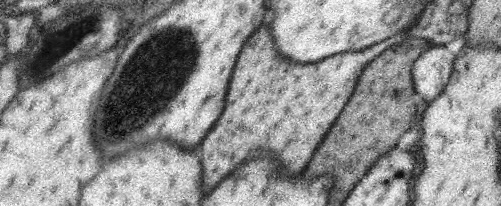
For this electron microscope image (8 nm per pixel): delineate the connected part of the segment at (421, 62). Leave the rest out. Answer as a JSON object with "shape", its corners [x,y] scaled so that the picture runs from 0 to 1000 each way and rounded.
{"shape":[[[884,218],[858,223],[822,311],[826,442],[856,500],[866,485],[898,388],[908,272]]]}

